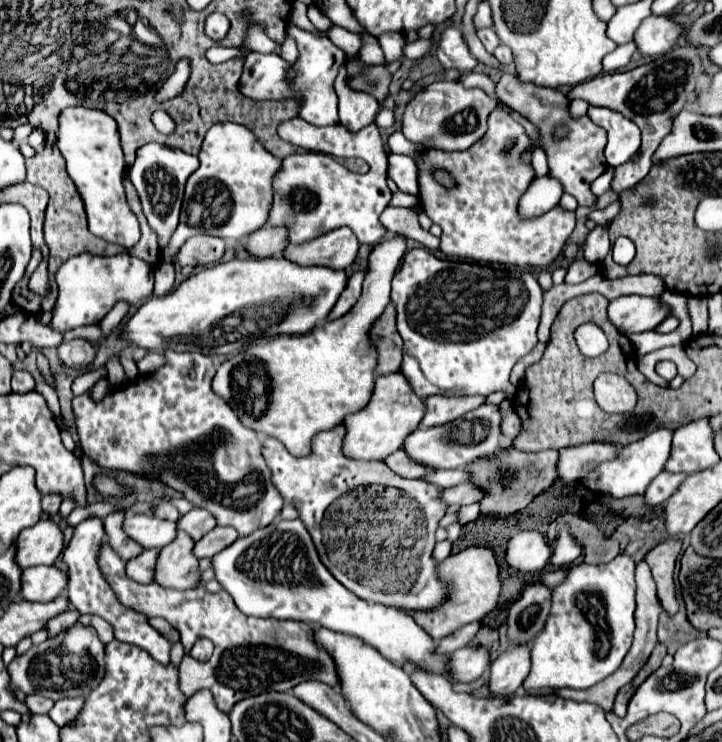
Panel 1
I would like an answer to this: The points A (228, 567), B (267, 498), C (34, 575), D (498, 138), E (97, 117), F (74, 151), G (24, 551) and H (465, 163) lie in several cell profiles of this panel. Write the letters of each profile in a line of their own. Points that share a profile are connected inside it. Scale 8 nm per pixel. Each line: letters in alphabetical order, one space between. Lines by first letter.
A
B
C
D H
E F
G

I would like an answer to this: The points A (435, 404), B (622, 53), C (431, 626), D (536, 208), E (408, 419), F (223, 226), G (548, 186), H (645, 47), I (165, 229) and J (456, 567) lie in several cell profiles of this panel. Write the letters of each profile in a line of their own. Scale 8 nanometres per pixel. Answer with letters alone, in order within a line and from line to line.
A
B
C J
D G
E
F
H
I

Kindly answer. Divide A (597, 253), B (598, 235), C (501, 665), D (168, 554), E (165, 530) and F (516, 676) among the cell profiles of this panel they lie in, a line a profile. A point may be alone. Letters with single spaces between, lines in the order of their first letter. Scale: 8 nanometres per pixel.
A B
C F
D
E

